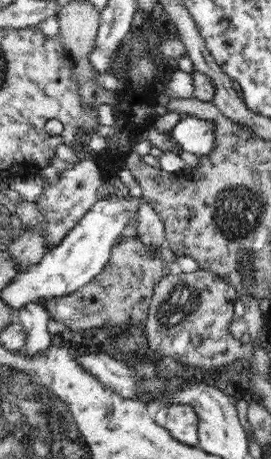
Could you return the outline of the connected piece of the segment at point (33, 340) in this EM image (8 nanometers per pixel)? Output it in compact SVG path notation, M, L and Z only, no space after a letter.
M38 302L27 303L18 311L18 322L24 326L24 332L27 336L25 347L20 353L26 355L26 358L44 353L51 345L51 336L48 331L49 312L45 306Z

